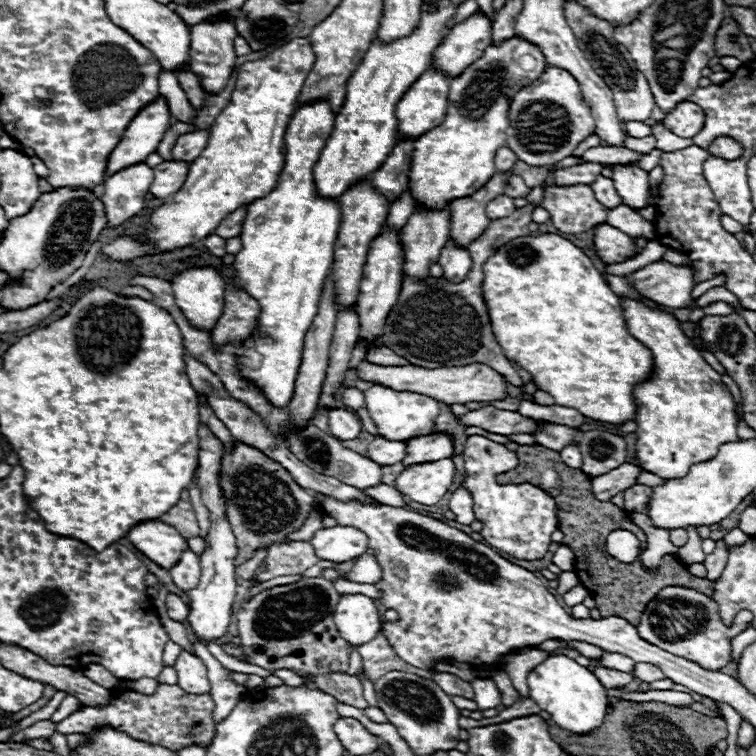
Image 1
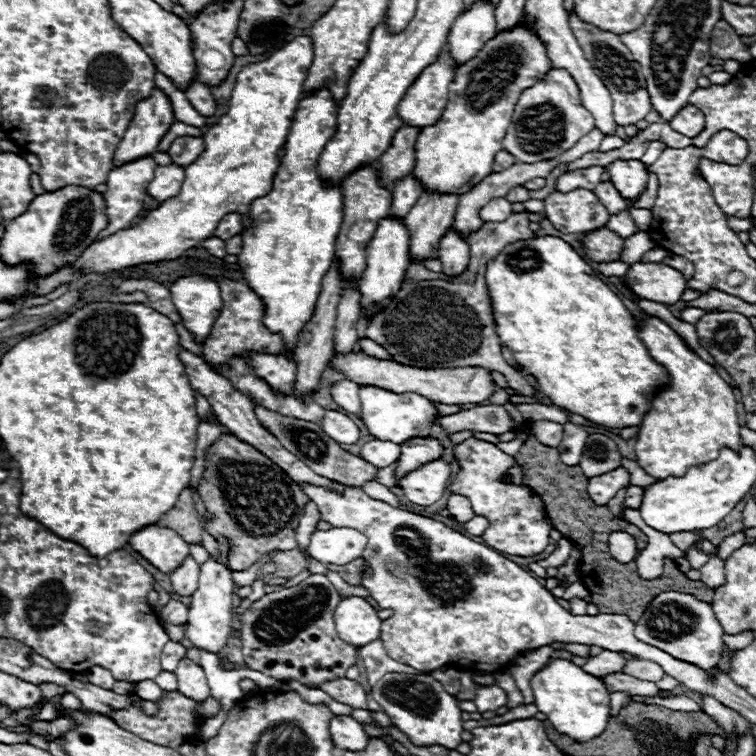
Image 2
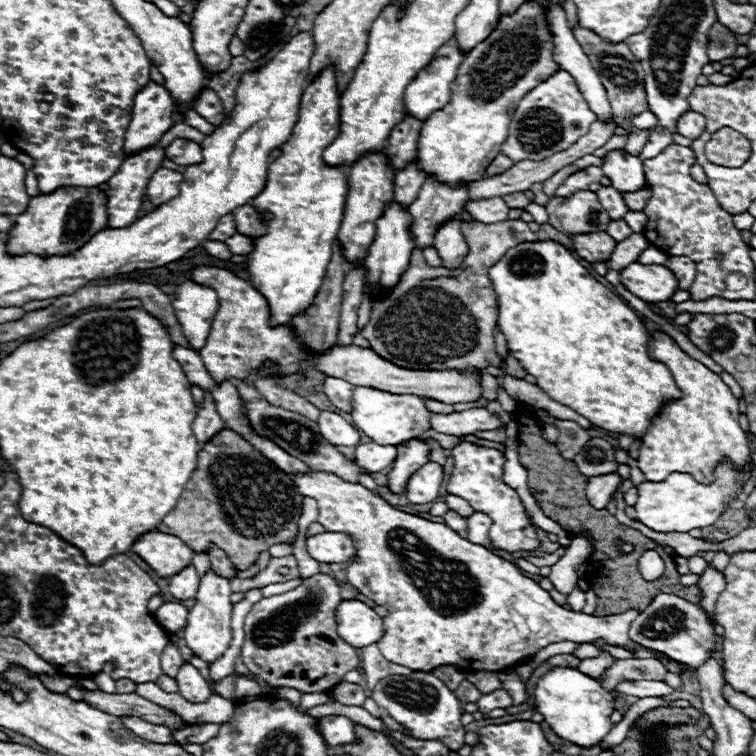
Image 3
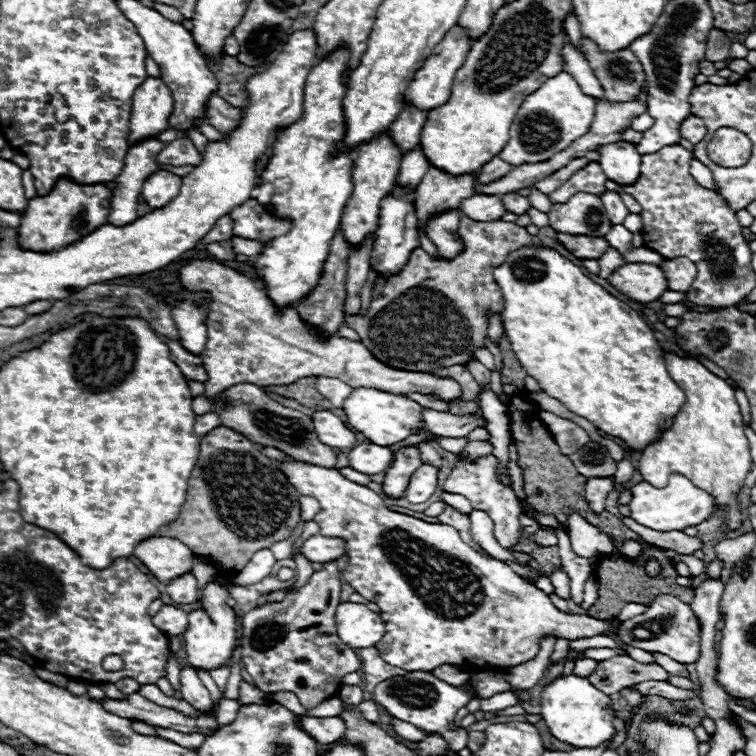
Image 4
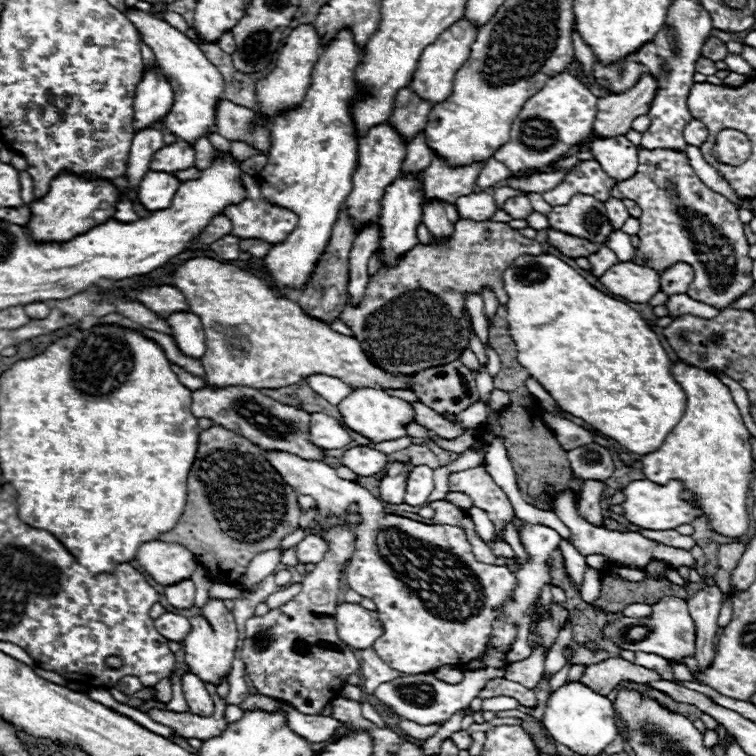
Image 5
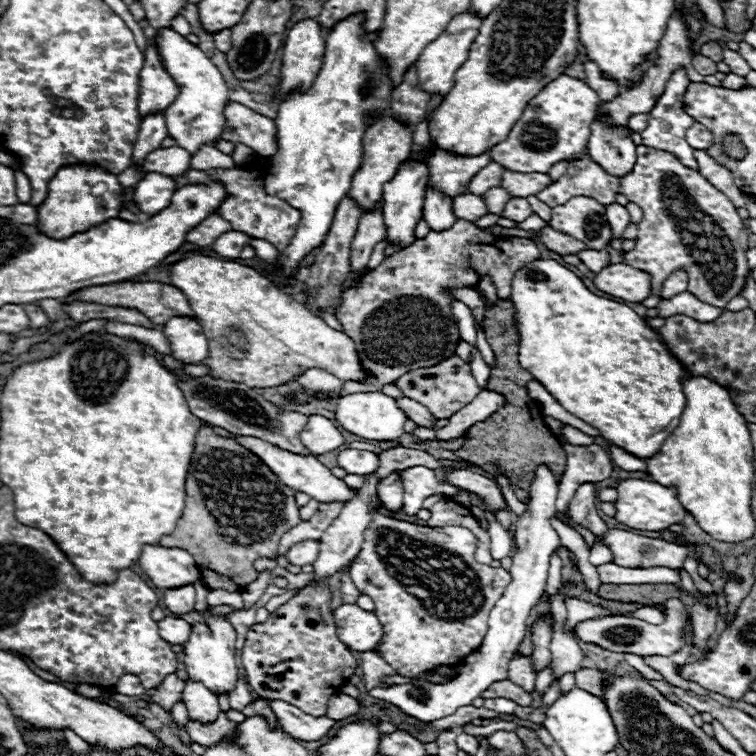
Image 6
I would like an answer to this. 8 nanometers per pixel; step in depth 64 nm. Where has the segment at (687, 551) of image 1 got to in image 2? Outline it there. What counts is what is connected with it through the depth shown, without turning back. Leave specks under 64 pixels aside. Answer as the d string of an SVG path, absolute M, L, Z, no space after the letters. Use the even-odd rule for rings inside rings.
M692 546L692 550L690 550L690 552L686 552L684 556L688 558L688 562L690 562L690 566L692 566L694 570L700 570L700 568L708 562L708 556L706 556L706 554L702 554L696 546Z

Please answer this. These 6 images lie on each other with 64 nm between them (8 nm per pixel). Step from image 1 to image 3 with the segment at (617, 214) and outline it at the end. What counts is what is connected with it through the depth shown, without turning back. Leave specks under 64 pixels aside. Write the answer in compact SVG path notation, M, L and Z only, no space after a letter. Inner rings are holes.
M610 220L610 224L608 224L608 230L606 230L612 238L616 238L616 242L622 242L622 240L626 240L630 234L632 234L632 230L628 228L628 224L624 222L624 220Z

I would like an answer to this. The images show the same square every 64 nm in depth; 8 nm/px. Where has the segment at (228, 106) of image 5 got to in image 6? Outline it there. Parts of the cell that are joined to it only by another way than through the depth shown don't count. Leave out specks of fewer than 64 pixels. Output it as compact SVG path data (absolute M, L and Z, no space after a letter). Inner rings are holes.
M236 102L226 106L226 128L222 138L234 144L246 144L260 156L272 156L278 152L274 120Z

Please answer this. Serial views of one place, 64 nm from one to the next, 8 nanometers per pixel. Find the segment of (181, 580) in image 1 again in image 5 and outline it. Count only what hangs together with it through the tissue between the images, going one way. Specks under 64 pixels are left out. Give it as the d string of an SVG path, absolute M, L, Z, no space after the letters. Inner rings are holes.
M182 580L178 584L166 586L166 592L164 594L166 594L170 606L174 606L178 610L186 610L186 608L192 608L194 606L196 588L194 588L194 582L192 580Z

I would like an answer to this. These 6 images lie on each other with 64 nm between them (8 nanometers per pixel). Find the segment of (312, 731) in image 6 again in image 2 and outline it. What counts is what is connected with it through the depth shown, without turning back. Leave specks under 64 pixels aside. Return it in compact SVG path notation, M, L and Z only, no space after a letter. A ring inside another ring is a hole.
M334 716L330 720L330 736L338 748L346 750L364 750L368 744L362 724L350 716Z

